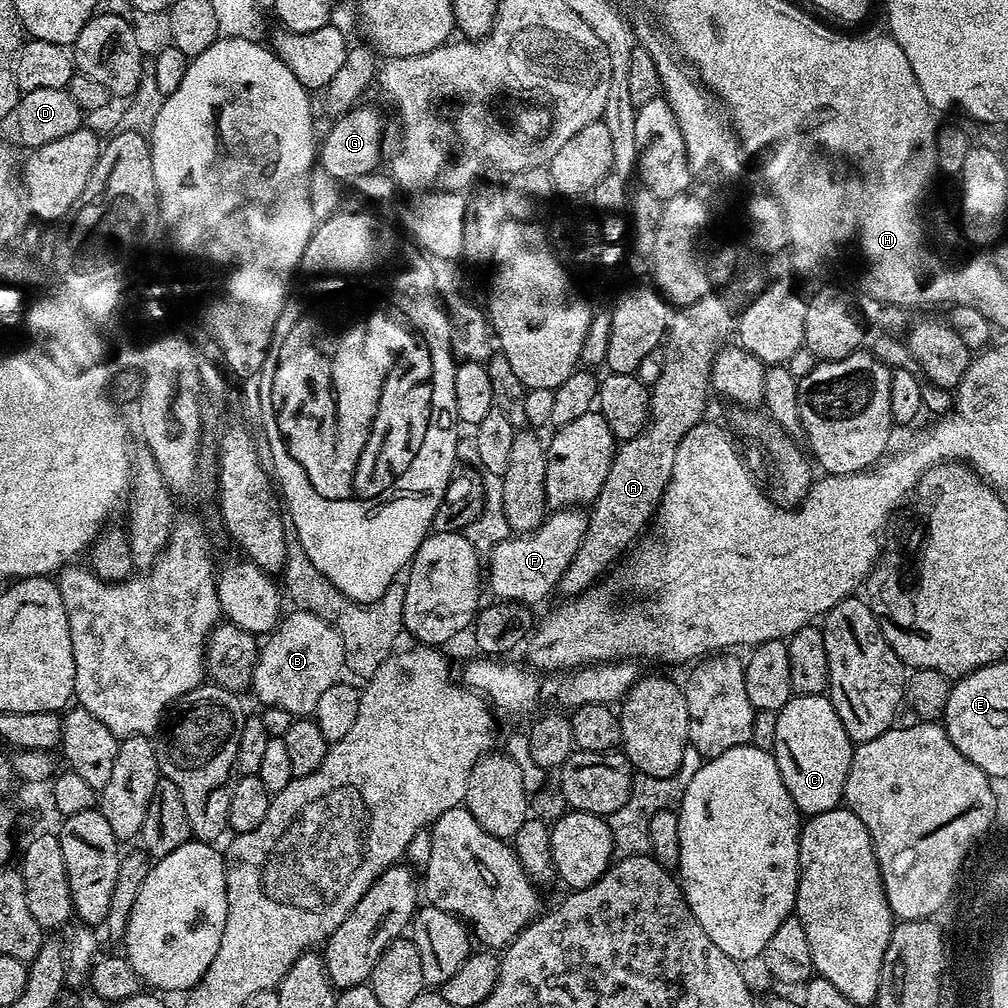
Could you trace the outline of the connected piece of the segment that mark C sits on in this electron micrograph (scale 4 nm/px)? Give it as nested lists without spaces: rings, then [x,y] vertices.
[[[793,695],[792,699],[786,702],[786,706],[782,706],[782,710],[776,713],[774,746],[771,753],[776,757],[782,782],[786,782],[786,790],[790,790],[790,798],[794,798],[797,808],[805,817],[817,816],[826,810],[841,807],[853,747],[854,741],[846,734],[846,726],[842,726],[842,718],[838,718],[832,701],[827,695]]]

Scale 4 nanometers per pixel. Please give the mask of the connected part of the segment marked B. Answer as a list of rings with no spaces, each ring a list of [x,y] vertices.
[[[292,610],[267,633],[265,640],[256,653],[251,695],[256,695],[264,708],[281,707],[294,718],[315,713],[318,698],[338,683],[340,672],[345,671],[344,643],[336,629],[314,614]]]

